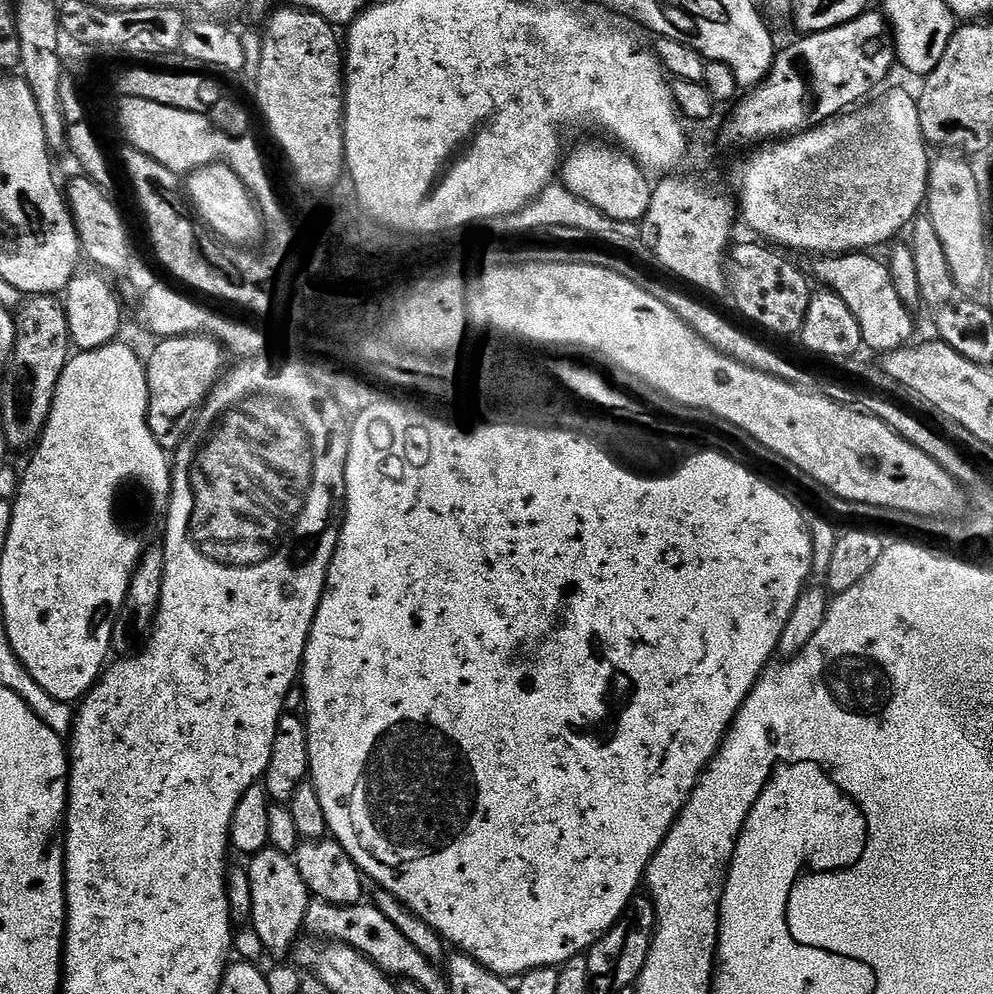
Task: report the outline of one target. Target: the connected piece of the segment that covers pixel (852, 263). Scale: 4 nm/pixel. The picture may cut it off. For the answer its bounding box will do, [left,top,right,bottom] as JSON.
[811,252,913,354]

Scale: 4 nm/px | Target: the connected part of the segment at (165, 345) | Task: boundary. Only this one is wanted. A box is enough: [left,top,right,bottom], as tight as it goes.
[146,334,226,445]

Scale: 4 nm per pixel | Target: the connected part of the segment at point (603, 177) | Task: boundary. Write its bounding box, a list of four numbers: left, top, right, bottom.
[562,144,653,225]

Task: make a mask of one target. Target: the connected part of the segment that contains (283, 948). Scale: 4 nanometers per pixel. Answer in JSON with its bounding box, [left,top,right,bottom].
[247,846,310,957]

